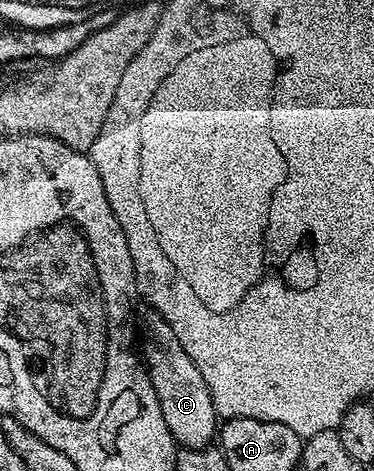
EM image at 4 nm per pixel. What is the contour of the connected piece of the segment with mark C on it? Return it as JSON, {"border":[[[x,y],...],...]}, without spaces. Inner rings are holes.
{"border":[[[154,311],[145,314],[142,360],[150,375],[150,383],[154,383],[154,395],[160,400],[162,419],[166,419],[166,427],[170,427],[170,435],[177,446],[186,449],[211,446],[218,433],[218,411],[212,402],[210,387],[206,387],[202,371],[194,367],[194,359],[190,359],[182,343],[178,343],[174,327]]]}

